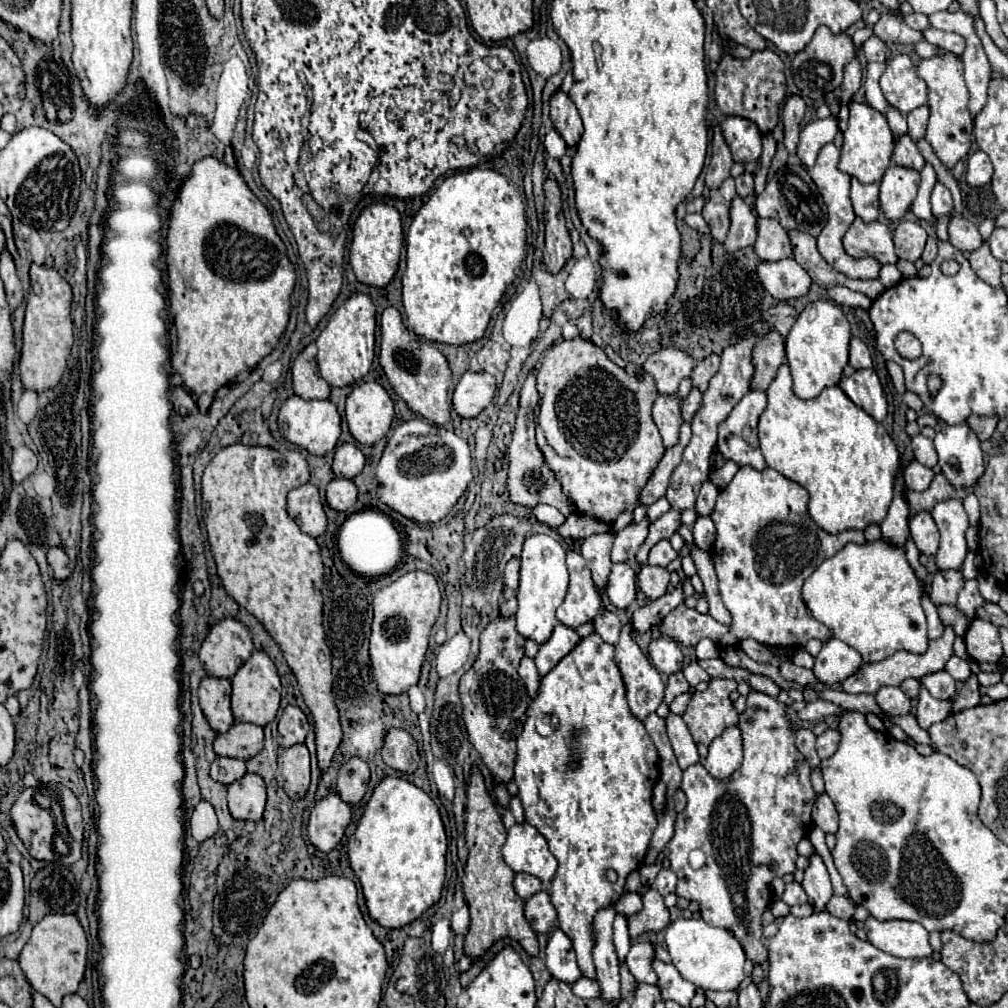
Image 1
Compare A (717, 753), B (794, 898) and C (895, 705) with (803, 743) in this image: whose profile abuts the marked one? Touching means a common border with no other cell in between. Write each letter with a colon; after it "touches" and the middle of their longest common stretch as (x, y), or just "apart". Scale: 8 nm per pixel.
A: apart
B: apart
C: apart

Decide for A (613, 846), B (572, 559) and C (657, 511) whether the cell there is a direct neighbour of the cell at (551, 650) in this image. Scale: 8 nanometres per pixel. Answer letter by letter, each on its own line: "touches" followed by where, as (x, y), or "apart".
A: touches (563, 657)
B: touches (566, 625)
C: apart

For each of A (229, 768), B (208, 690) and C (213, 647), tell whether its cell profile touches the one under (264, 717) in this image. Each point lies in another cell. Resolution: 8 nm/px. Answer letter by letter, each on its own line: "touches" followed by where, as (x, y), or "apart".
A: apart
B: touches (230, 701)
C: touches (242, 664)

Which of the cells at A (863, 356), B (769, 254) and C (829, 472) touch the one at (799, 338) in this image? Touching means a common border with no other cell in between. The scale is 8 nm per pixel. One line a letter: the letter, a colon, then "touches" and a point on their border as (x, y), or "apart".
A: touches (848, 349)
B: apart
C: touches (799, 396)

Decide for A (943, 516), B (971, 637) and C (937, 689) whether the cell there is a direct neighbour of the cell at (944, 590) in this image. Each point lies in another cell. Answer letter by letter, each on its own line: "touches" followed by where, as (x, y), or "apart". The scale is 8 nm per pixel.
A: touches (949, 569)
B: apart
C: apart

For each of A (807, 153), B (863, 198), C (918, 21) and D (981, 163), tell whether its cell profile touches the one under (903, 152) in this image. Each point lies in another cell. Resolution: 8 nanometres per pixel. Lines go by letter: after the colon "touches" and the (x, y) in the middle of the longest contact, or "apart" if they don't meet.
A: apart
B: apart
C: apart
D: apart

